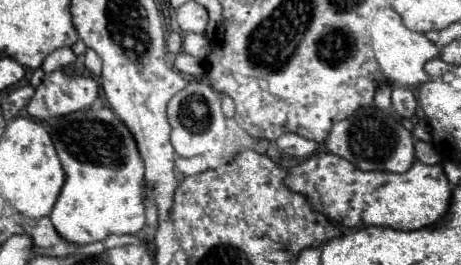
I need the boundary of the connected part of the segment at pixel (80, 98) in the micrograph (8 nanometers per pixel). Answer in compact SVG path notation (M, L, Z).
M63 70L49 72L27 104L31 118L59 118L91 106L99 96L99 82L93 76L71 76Z

